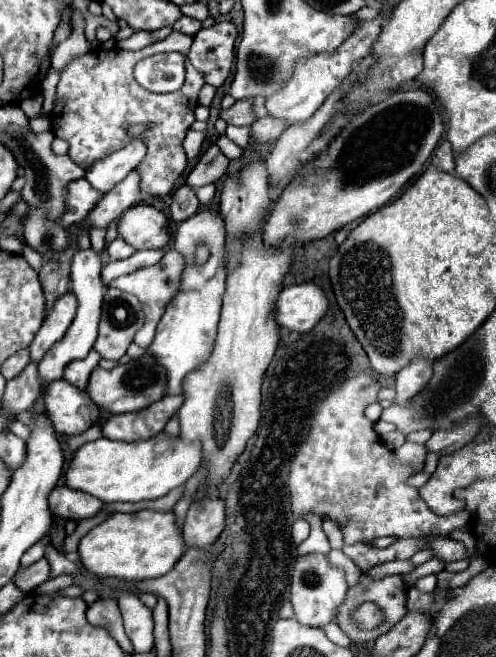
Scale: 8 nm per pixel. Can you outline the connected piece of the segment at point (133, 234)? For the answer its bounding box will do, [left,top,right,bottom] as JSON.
[118,204,170,250]

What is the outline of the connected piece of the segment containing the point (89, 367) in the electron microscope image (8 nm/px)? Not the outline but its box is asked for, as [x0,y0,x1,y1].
[64,350,100,390]

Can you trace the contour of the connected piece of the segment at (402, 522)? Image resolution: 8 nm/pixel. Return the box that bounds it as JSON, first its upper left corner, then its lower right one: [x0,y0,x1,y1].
[290,372,470,544]

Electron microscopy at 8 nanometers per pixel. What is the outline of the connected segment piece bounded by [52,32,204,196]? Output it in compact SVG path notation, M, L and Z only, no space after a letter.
M172 32L168 38L150 44L138 52L130 50L90 50L90 54L72 60L58 82L56 104L52 112L52 132L58 138L64 138L70 144L68 156L82 166L84 170L100 158L114 154L118 148L124 148L132 138L126 130L134 124L150 124L150 130L142 134L148 144L146 160L140 162L138 172L142 176L142 190L154 196L164 196L172 190L174 180L186 168L186 156L182 150L182 140L194 122L194 108L198 106L198 92L204 86L204 78L186 62L186 80L184 86L170 94L154 94L142 88L134 78L134 66L142 58L148 58L158 52L178 50L184 56L192 46L192 36L182 32Z

